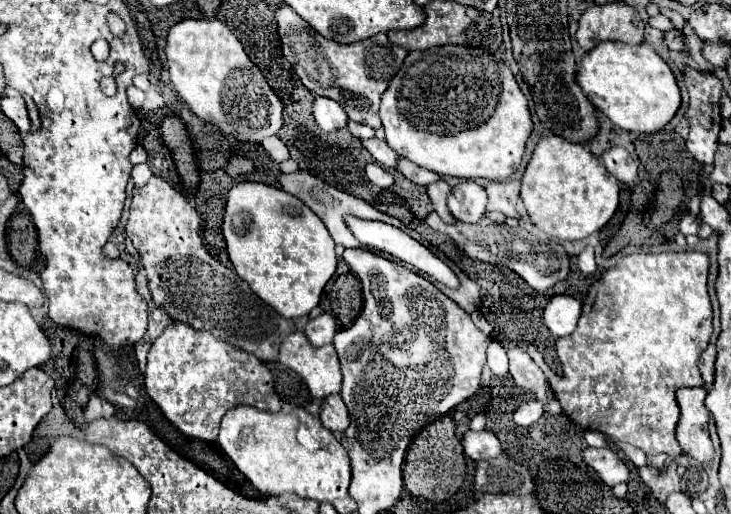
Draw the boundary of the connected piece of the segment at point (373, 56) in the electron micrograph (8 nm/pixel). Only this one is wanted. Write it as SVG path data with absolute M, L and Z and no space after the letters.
M282 6L276 12L276 20L282 40L282 52L294 66L302 84L312 94L336 100L346 110L348 118L378 130L382 126L378 118L380 96L388 88L394 74L400 70L408 52L402 46L392 44L386 34L376 34L356 44L338 44L326 40L318 32L314 32L310 24L306 24L294 10L290 10L290 6Z

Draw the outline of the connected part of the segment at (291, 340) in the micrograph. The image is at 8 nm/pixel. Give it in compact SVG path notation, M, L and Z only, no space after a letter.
M292 332L280 344L280 362L306 382L314 398L340 392L342 372L332 344L316 348L304 332Z

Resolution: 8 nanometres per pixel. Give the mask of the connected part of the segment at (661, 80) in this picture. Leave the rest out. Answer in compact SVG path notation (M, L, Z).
M602 42L594 46L590 52L584 54L584 58L578 64L576 84L582 88L582 92L592 102L594 108L602 110L616 126L620 126L622 130L630 130L630 132L662 130L664 124L670 122L670 118L676 114L680 106L680 90L678 90L672 70L648 44L630 46L622 42Z

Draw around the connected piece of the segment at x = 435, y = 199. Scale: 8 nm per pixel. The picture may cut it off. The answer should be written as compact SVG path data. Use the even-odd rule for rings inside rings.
M438 180L438 182L434 182L434 184L428 186L428 196L430 196L430 200L432 200L432 206L434 206L434 210L438 212L438 216L440 216L446 224L454 224L454 222L456 222L456 218L450 214L448 206L446 206L446 196L448 196L450 190L452 190L452 188L450 188L444 180Z

